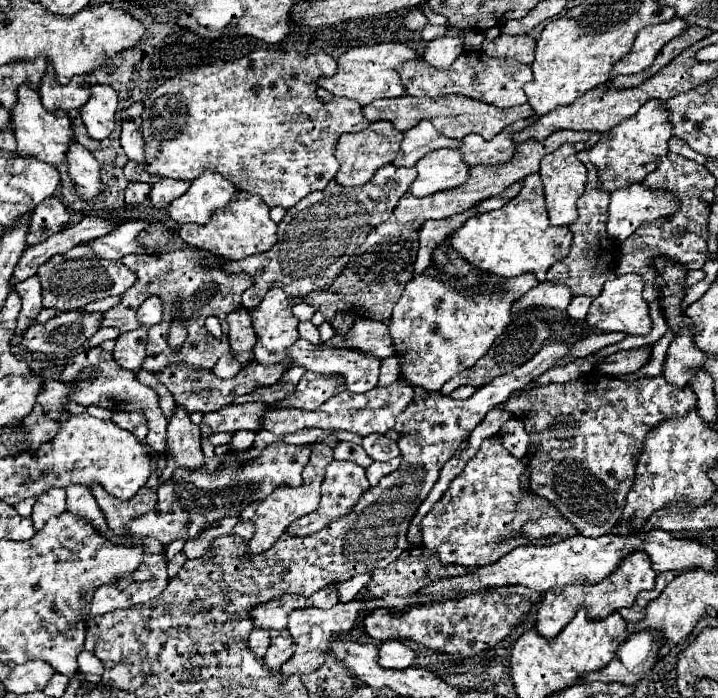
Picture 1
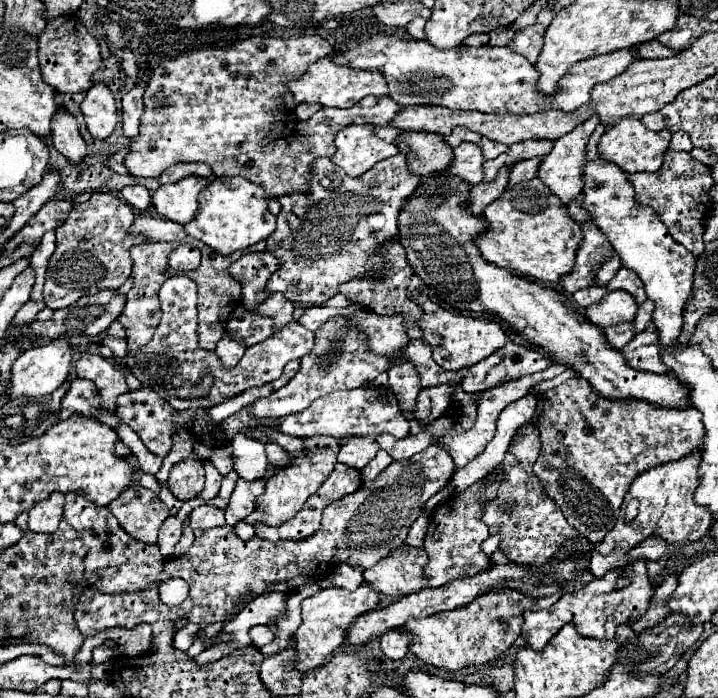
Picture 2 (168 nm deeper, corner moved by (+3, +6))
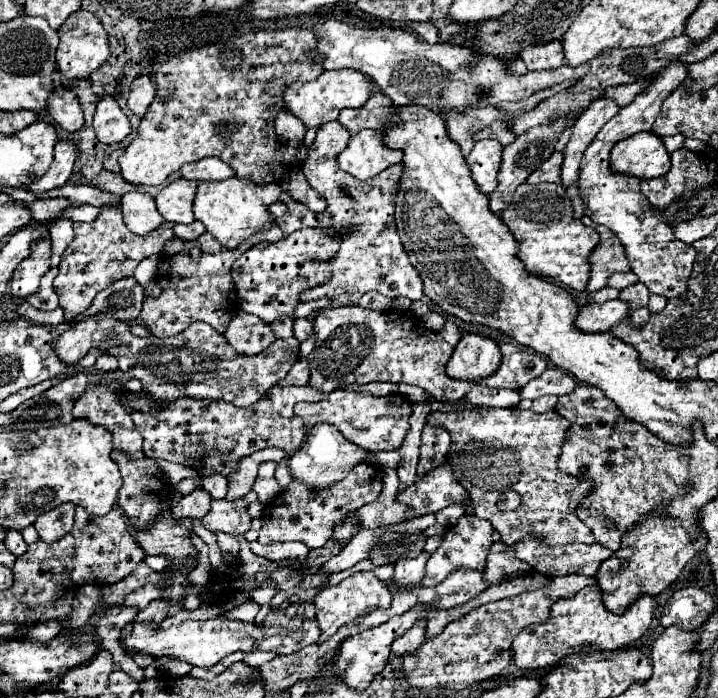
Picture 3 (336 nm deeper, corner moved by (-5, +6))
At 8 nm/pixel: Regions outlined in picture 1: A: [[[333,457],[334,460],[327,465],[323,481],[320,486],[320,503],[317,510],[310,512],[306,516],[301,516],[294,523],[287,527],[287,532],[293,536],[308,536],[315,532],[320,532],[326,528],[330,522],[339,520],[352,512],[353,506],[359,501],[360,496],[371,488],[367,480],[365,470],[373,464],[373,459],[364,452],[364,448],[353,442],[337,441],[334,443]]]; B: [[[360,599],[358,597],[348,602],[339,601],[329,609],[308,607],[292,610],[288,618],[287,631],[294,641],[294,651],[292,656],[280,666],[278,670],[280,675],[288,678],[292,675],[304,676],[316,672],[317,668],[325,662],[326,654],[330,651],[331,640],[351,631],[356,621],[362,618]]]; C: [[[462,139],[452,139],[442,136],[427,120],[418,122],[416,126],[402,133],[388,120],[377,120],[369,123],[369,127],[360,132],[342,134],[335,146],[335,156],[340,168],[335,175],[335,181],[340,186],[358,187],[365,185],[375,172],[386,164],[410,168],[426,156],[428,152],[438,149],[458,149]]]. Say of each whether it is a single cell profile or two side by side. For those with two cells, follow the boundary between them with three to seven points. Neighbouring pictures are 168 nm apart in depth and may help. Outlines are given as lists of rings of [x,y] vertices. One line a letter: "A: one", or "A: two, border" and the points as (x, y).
A: two, border (334, 459), (347, 459), (365, 469)
B: one
C: two, border (403, 133), (399, 149), (392, 160), (393, 162)

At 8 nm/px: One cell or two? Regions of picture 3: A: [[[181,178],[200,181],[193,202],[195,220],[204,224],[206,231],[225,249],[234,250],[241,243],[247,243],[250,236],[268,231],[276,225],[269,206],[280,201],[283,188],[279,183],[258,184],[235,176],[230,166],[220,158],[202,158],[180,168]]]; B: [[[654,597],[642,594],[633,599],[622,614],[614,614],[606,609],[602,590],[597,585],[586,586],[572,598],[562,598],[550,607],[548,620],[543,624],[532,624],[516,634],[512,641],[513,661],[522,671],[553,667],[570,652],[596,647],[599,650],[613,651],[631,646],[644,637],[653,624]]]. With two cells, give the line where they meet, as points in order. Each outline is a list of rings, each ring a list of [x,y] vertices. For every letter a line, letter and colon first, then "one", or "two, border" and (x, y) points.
A: two, border (234, 176), (231, 175), (221, 180), (200, 182)
B: one

